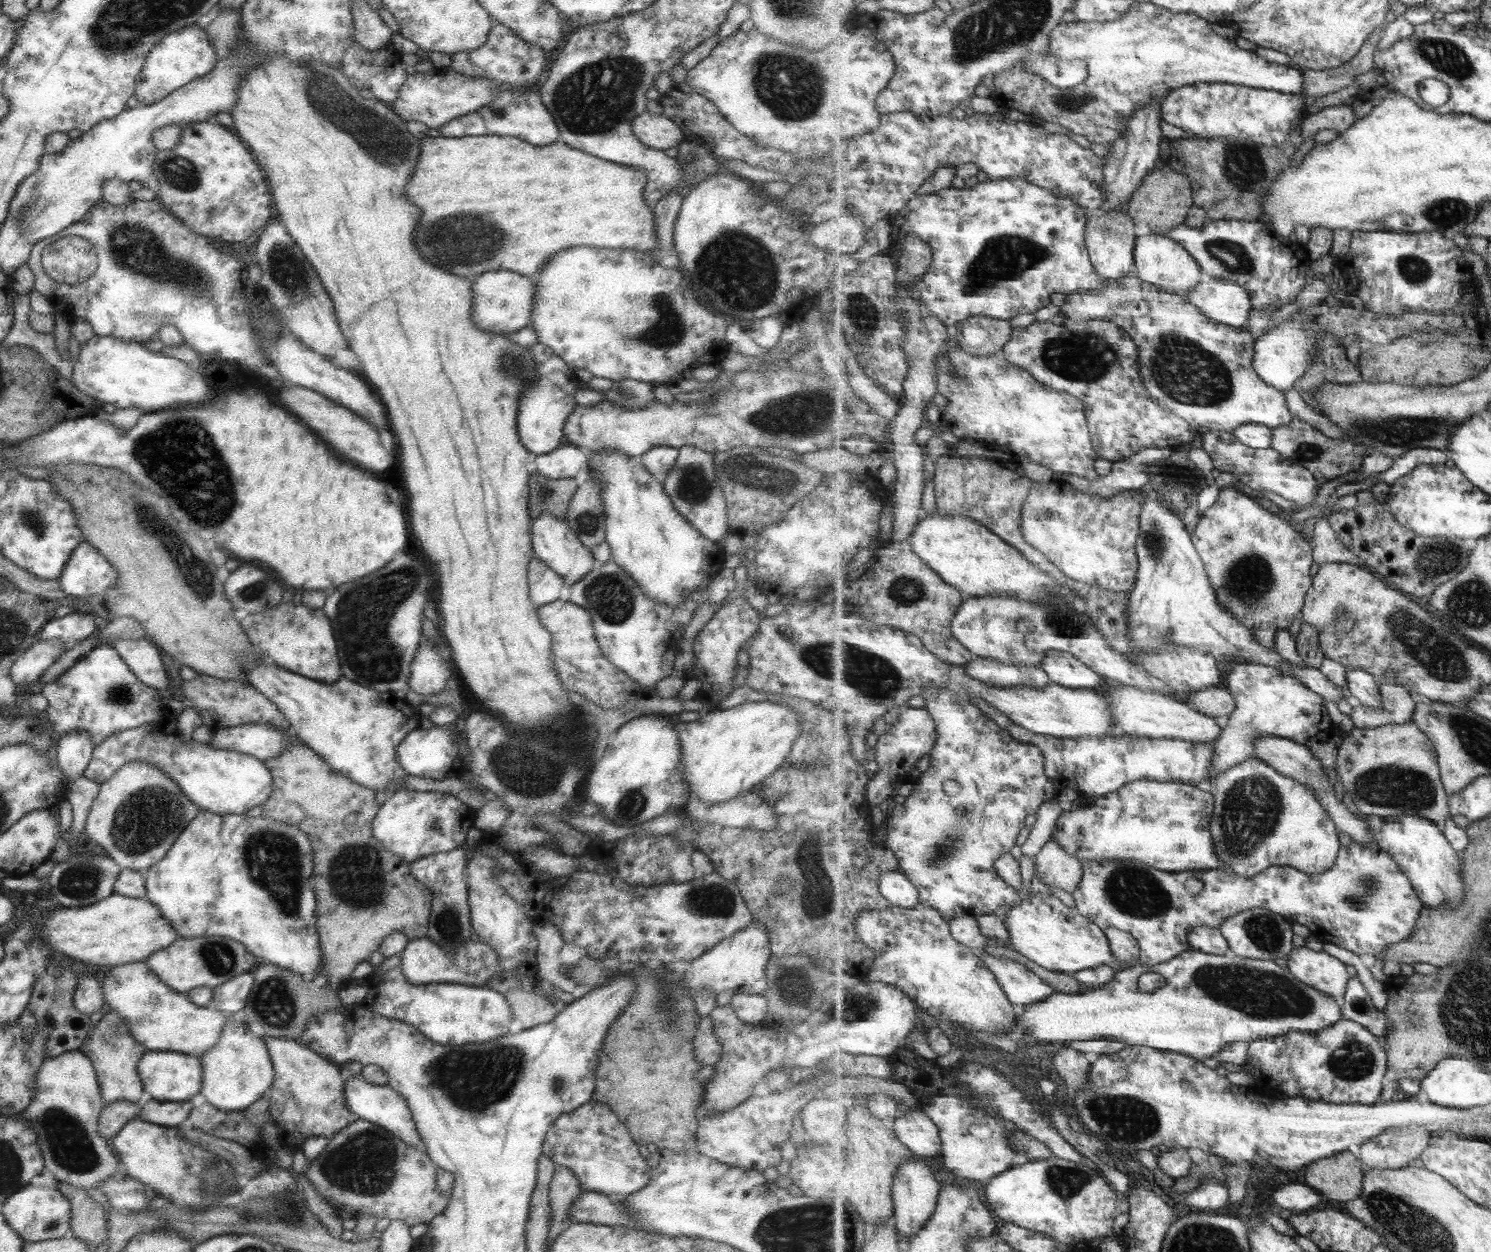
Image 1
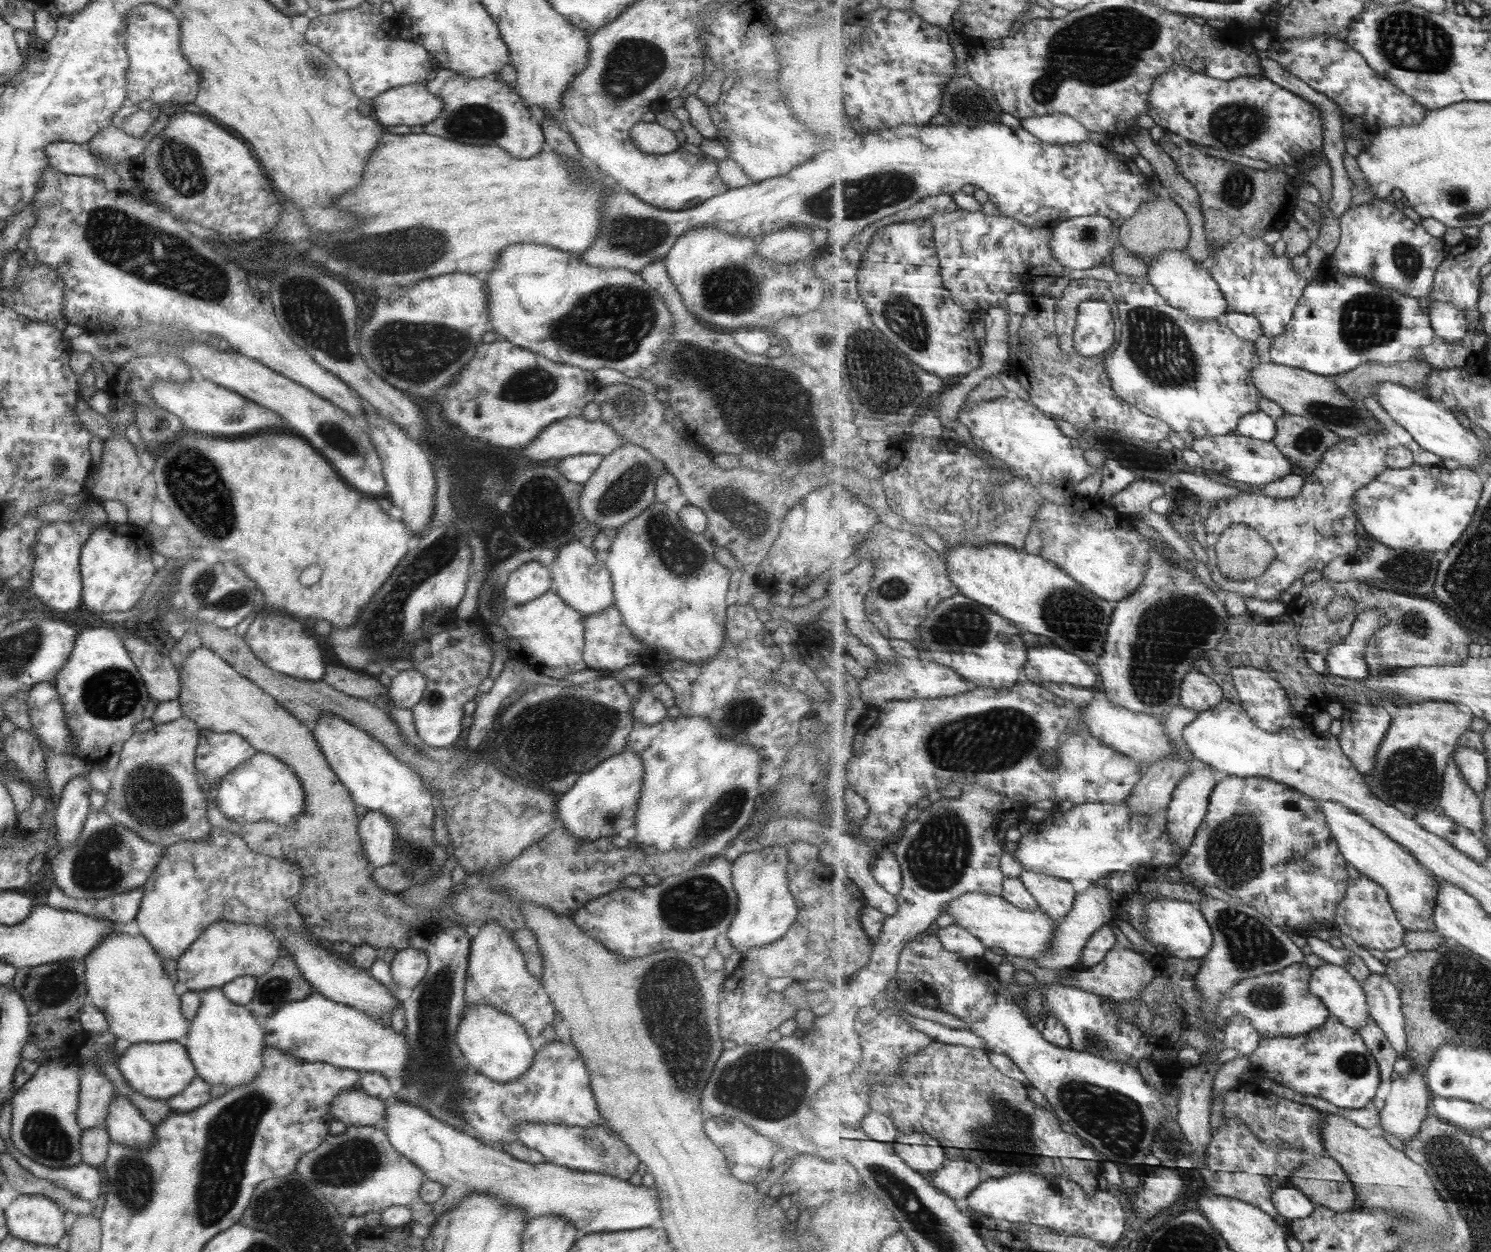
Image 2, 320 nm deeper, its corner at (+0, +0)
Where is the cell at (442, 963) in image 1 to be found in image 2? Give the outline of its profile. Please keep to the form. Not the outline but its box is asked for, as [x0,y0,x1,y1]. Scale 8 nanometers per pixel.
[389,947,426,988]

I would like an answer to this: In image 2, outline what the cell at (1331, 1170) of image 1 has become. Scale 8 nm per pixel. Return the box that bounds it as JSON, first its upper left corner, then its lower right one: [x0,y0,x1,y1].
[1290,1158,1358,1211]

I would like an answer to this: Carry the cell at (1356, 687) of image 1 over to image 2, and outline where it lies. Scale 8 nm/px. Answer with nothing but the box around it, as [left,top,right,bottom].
[1328,607,1388,680]

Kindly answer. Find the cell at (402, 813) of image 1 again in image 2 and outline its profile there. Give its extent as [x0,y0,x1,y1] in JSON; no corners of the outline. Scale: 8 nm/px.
[357,811,395,869]

